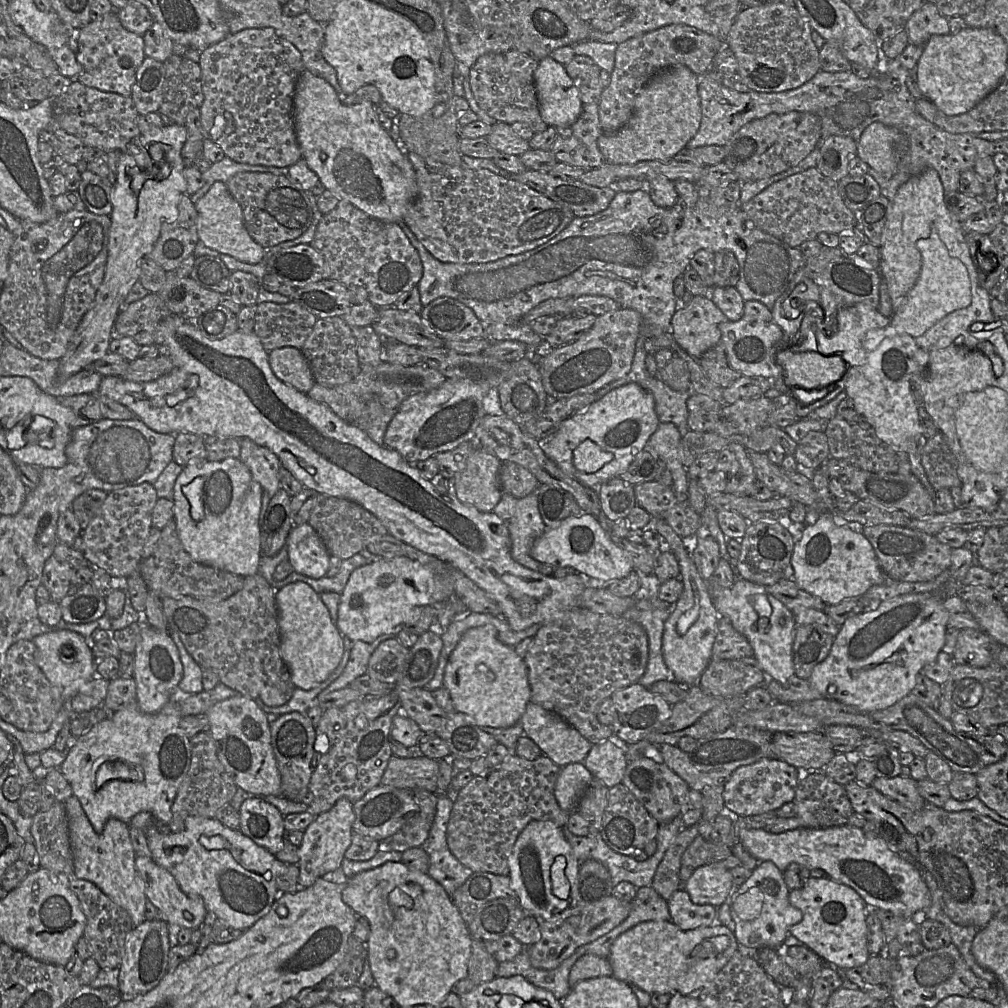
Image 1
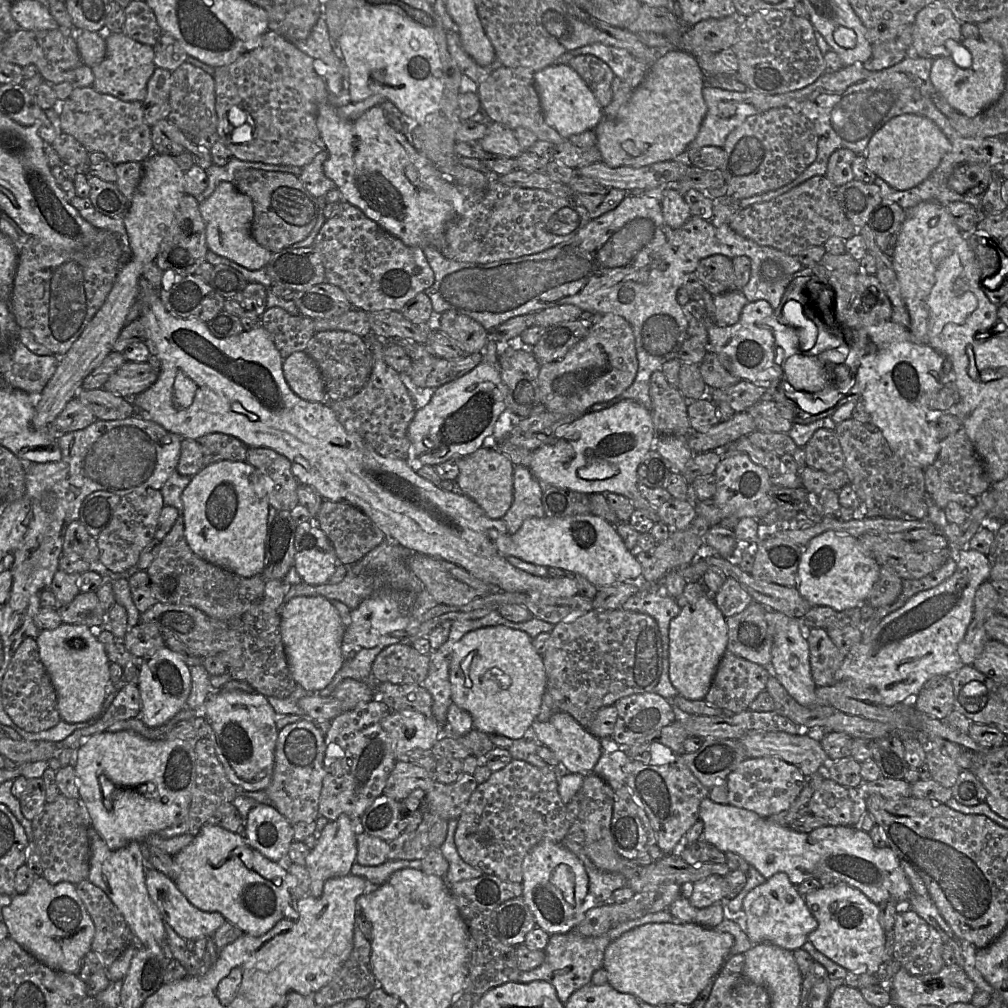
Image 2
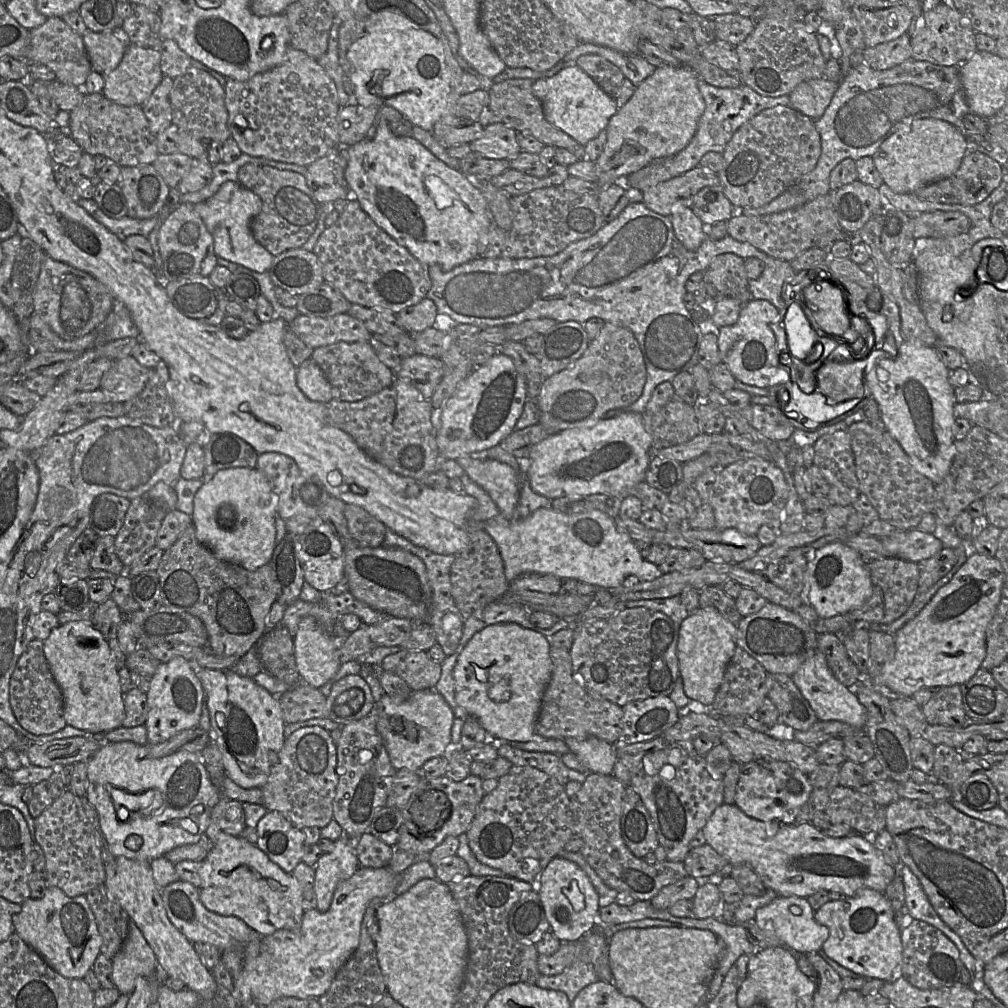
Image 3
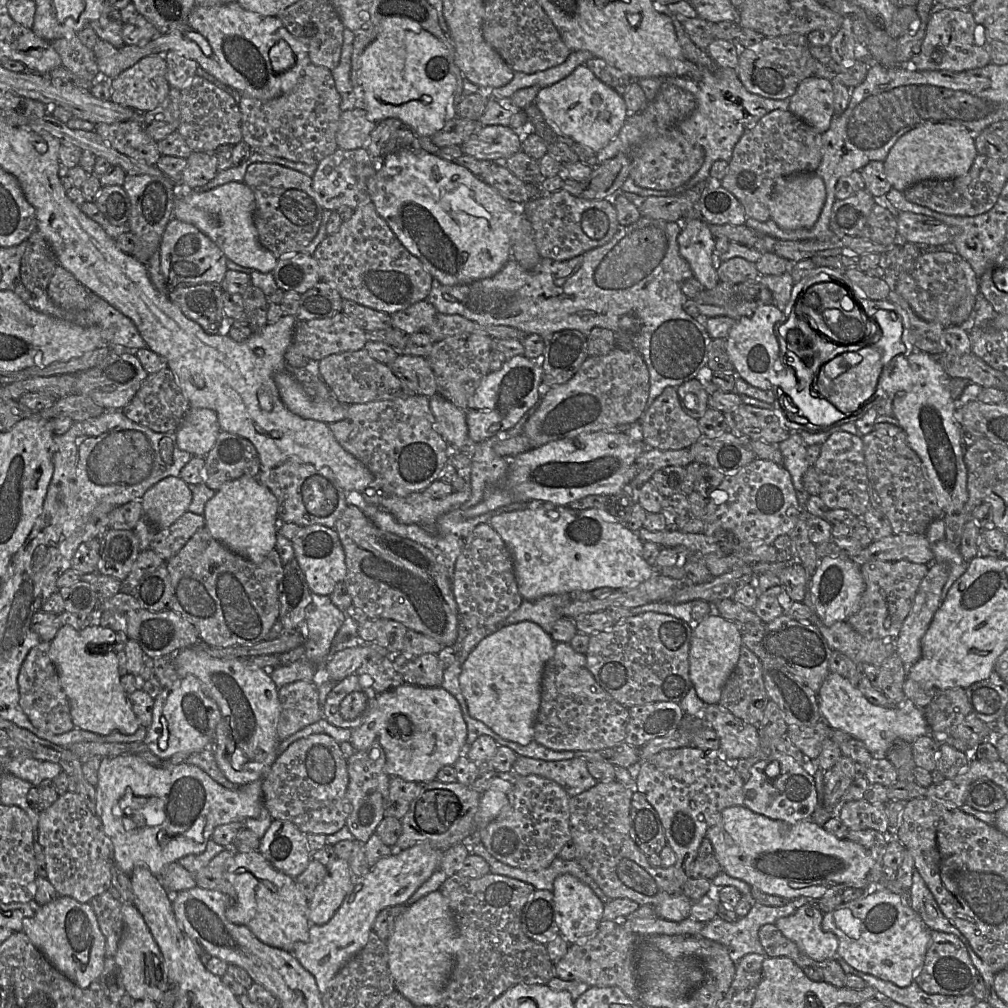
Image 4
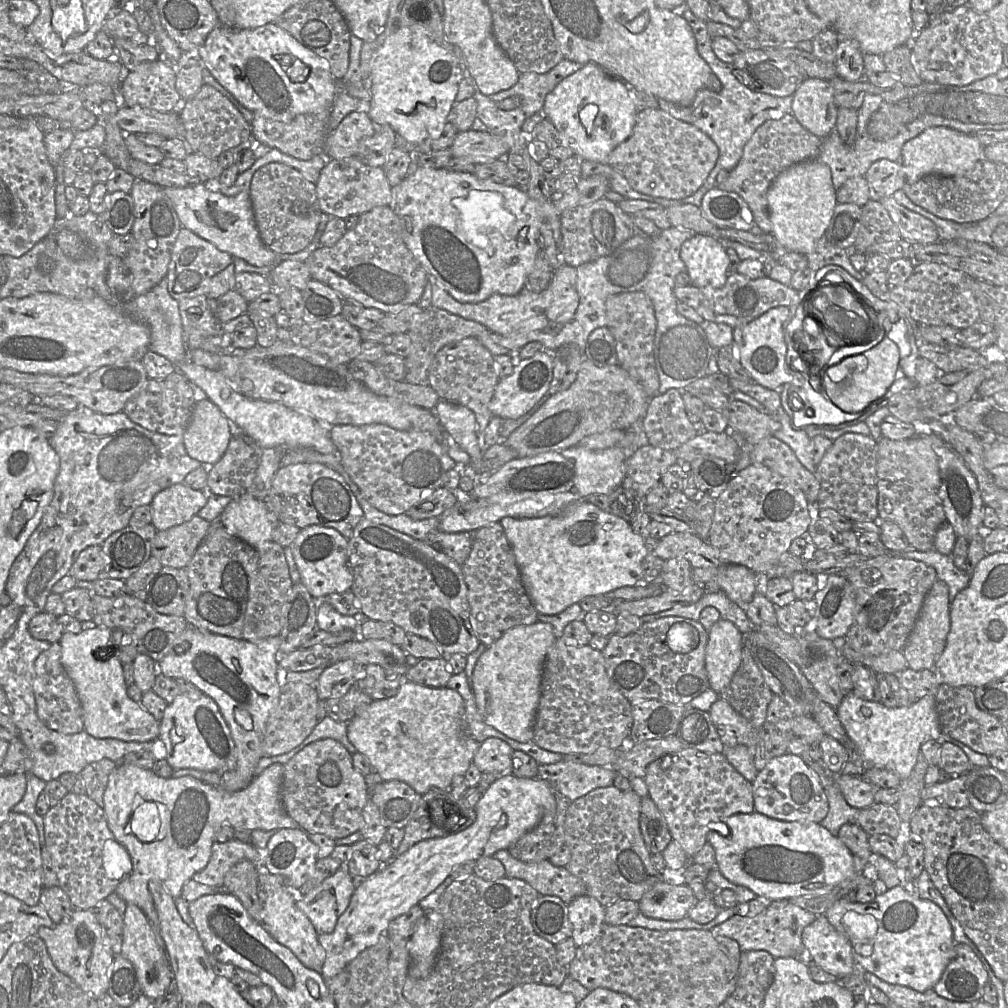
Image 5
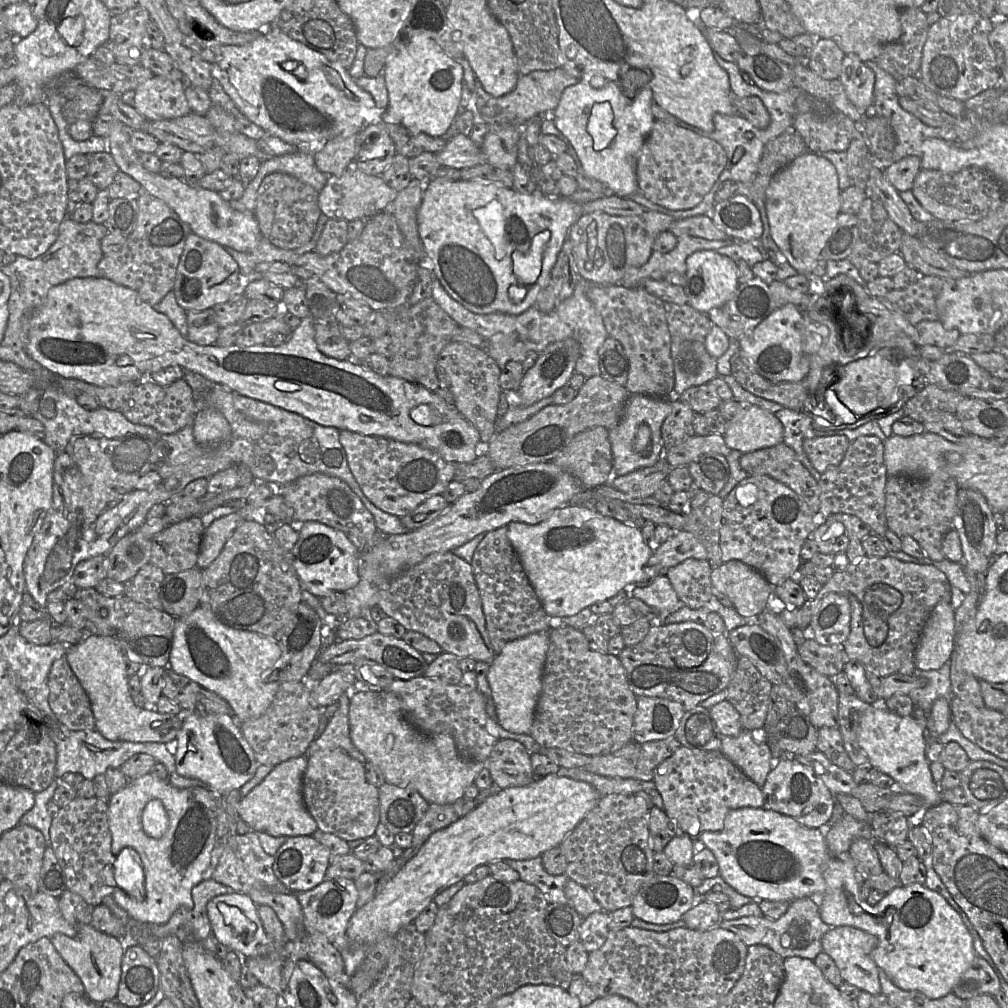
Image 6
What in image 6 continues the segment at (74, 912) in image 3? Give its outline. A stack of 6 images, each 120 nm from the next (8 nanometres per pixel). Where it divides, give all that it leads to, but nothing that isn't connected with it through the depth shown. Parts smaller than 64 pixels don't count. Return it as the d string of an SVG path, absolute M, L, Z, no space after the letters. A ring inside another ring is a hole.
M91 924L77 929L75 937L55 934L50 940L62 959L81 980L88 999L99 1005L105 1001L116 1000L121 963L126 948L122 940L96 930Z

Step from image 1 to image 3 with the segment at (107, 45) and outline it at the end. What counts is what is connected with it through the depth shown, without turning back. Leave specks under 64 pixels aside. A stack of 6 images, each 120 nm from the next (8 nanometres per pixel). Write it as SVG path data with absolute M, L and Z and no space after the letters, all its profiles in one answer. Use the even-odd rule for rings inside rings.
M128 44L119 65L111 72L102 75L104 79L102 94L122 106L142 106L164 77L160 58L158 49Z

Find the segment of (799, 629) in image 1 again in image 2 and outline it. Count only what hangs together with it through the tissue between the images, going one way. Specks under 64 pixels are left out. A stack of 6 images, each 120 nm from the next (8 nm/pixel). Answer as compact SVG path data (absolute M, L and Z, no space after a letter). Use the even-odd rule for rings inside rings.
M812 628L807 633L810 667L816 686L833 686L835 673L841 667L844 655L832 642L824 628Z

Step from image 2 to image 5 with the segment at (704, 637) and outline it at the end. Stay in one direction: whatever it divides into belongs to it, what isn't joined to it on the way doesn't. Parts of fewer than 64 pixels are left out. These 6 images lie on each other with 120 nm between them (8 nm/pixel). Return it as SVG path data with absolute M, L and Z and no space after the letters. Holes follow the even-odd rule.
M720 619L708 631L705 668L709 687L721 693L741 663L742 633L730 621Z

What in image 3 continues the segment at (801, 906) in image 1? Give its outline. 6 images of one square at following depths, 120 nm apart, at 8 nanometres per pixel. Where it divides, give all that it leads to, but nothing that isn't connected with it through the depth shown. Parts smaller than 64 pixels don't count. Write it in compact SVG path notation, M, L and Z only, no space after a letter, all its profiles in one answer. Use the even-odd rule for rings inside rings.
M862 889L842 900L831 900L814 912L814 919L829 929L829 937L821 950L839 965L865 978L885 982L902 976L901 928L884 893Z

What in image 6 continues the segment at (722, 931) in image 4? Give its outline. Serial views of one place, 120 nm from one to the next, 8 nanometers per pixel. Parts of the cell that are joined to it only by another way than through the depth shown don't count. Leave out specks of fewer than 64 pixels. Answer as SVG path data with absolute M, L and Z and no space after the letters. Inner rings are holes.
M811 898L790 902L787 911L778 919L765 916L746 916L732 920L721 920L719 927L735 933L748 947L764 945L782 958L798 956L814 960L822 952L822 938L832 928L821 919L819 907Z

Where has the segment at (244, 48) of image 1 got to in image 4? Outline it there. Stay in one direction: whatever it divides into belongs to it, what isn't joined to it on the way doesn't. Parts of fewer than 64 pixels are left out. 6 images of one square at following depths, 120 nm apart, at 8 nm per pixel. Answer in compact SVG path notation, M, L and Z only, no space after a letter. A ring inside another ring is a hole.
M309 63L307 66L305 66L303 74L297 82L297 84L294 86L292 90L290 90L287 93L284 93L271 100L259 100L245 95L241 95L240 100L238 102L238 106L241 112L242 141L244 141L246 144L250 146L252 152L279 157L286 160L290 160L292 162L299 162L304 164L317 164L328 155L331 155L336 149L338 149L336 143L336 132L338 128L340 114L342 113L340 110L340 95L335 87L335 82L331 71L323 66L318 66L314 65L313 63Z

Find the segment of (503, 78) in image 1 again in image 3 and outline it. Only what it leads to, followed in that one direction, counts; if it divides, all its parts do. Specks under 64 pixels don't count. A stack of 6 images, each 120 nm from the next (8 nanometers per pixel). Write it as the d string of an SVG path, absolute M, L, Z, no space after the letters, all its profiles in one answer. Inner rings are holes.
M517 78L492 83L488 89L489 109L500 122L517 132L528 131L544 145L565 148L577 156L578 159L586 159L584 146L547 121L542 103L533 93L533 81L526 78Z

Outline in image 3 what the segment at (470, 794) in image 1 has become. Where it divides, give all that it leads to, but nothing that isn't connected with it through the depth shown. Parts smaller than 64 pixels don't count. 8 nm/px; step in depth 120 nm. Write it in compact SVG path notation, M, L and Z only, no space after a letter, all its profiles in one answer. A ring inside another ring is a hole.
M512 766L507 774L498 779L497 787L490 793L485 794L480 802L477 813L466 832L469 847L477 860L492 868L503 871L507 877L517 878L526 882L532 882L534 879L539 878L541 872L545 869L548 863L558 853L564 849L565 844L573 837L572 832L572 817L569 807L570 797L566 794L564 786L561 785L554 777L549 776L541 770L531 766Z

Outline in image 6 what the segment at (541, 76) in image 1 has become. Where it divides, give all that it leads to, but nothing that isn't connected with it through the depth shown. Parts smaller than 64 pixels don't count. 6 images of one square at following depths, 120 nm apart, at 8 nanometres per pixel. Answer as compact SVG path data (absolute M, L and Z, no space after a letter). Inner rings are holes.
M631 70L621 78L620 82L608 81L601 88L592 87L588 78L582 78L575 85L565 88L558 106L549 115L556 124L557 129L573 146L585 172L590 177L605 184L617 196L622 198L629 198L638 192L635 171L636 157L655 122L651 110L654 102L653 94L647 83L648 76L639 70ZM639 77L646 80L646 86L641 89L638 88Z

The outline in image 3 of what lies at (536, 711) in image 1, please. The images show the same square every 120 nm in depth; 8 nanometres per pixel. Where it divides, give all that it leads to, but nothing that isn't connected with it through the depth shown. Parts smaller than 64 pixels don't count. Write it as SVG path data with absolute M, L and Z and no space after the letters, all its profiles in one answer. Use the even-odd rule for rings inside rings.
M589 736L584 740L566 738L563 741L569 752L576 755L588 772L612 775L614 764L618 760L613 744L595 736Z

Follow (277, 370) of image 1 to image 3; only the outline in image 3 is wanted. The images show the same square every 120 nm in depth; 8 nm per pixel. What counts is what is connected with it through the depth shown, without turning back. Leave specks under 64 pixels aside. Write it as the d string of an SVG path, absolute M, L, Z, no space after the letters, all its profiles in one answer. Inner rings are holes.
M308 359L297 367L296 383L311 401L328 403L333 399L331 386L320 367Z

